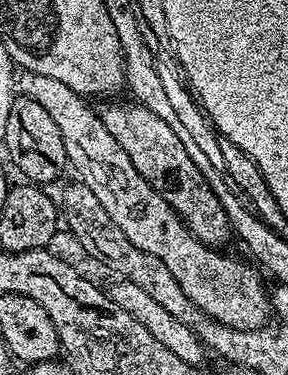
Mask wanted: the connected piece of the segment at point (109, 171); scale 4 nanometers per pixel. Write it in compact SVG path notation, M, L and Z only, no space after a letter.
M23 71L17 77L16 88L21 95L38 100L40 106L44 106L44 110L48 110L48 114L52 114L52 122L56 122L56 126L60 126L60 134L63 135L67 161L72 168L74 164L75 170L82 175L79 176L81 183L86 184L89 190L96 194L100 205L108 210L109 217L116 222L116 225L120 226L134 246L147 251L148 254L155 255L156 258L160 258L161 262L164 262L165 266L168 266L180 289L194 303L195 307L226 327L240 329L267 327L268 320L266 319L271 319L272 307L268 288L266 292L265 286L262 285L263 273L249 259L246 261L241 260L238 256L225 256L222 253L225 251L202 243L188 231L186 223L182 221L178 211L172 206L168 206L168 202L164 202L164 198L160 198L160 194L156 194L156 190L152 190L152 186L138 173L136 166L132 166L132 162L128 158L128 154L124 154L120 142L116 142L116 138L112 138L112 134L108 132L104 122L101 121L99 113L94 108L90 109L86 105L89 103L83 97L77 96L68 86L64 86L64 82L50 78L48 74L36 74L28 71Z

